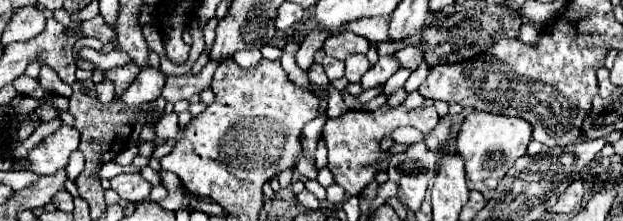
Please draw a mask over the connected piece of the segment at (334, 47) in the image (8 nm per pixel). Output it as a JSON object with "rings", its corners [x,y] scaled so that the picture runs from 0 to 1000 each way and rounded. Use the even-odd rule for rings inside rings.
{"rings":[[[552,136],[520,190],[520,235],[539,271],[555,271],[562,244],[587,244],[591,217],[594,217],[594,199],[581,163],[571,163],[559,136]]]}

